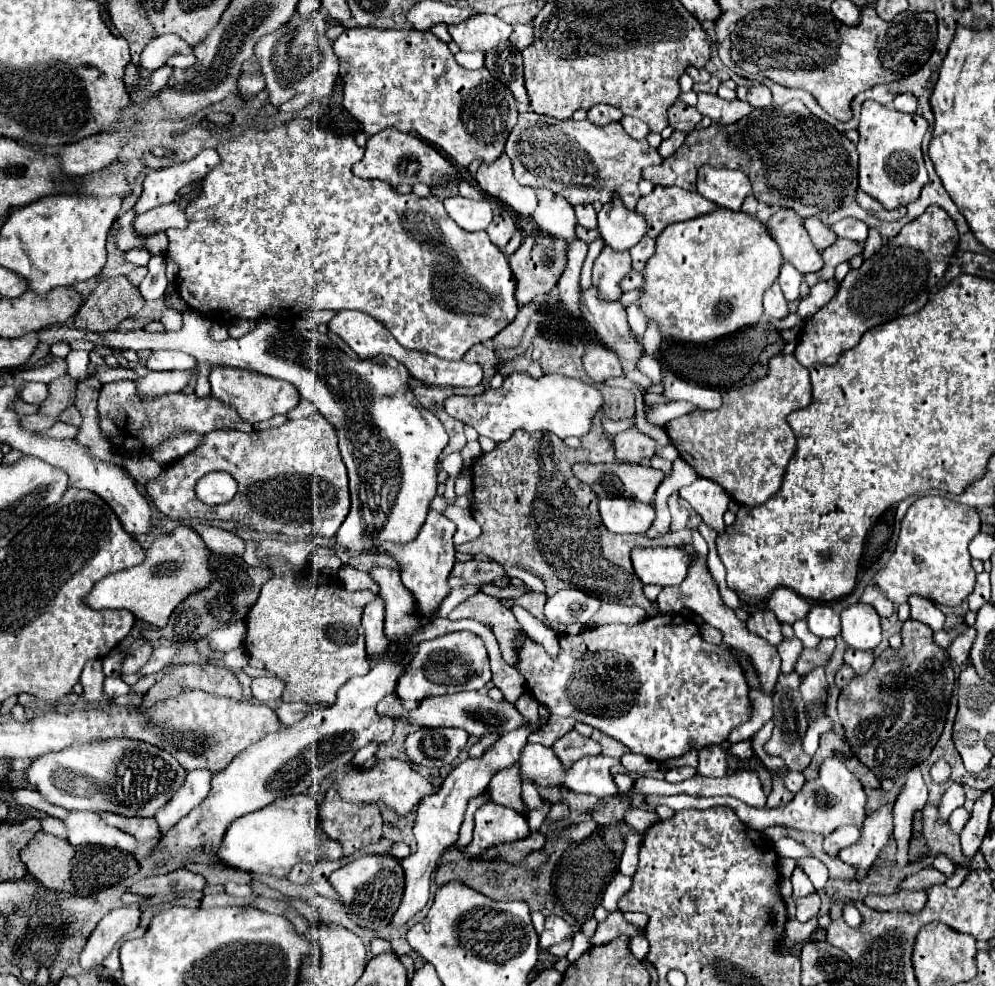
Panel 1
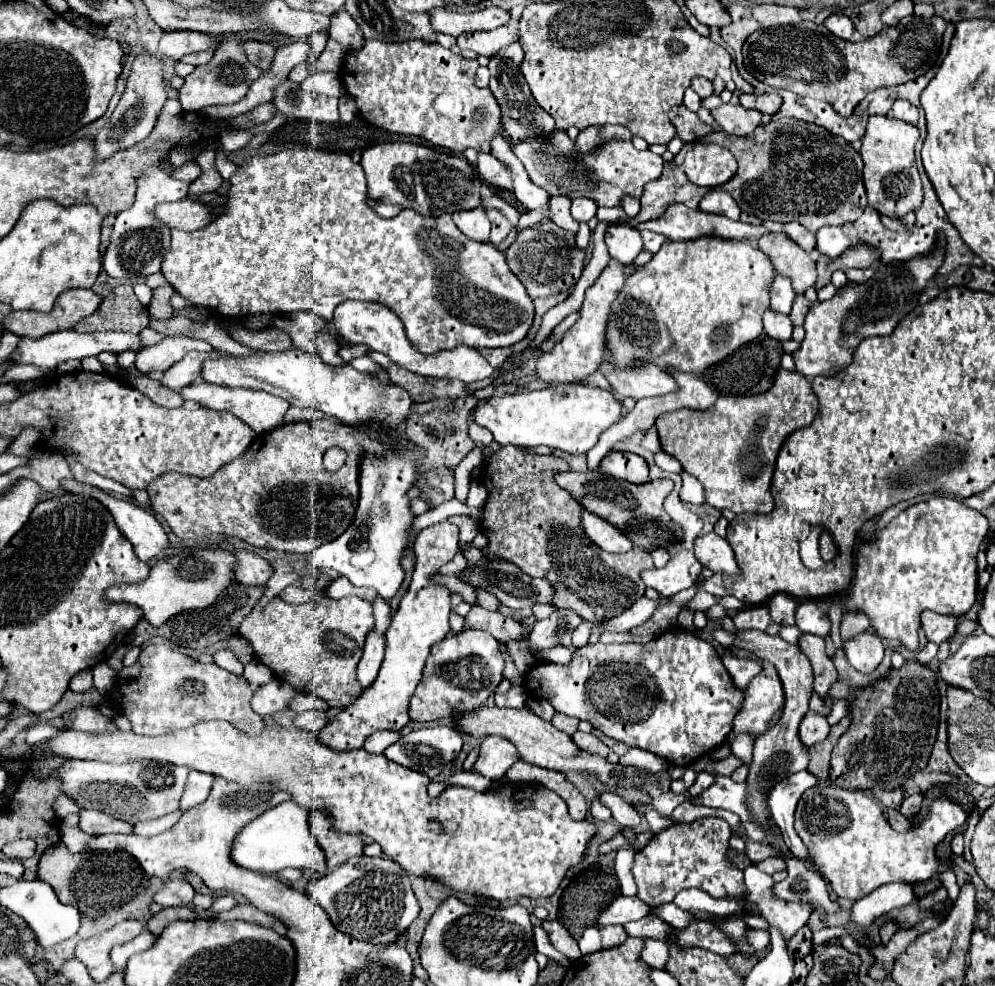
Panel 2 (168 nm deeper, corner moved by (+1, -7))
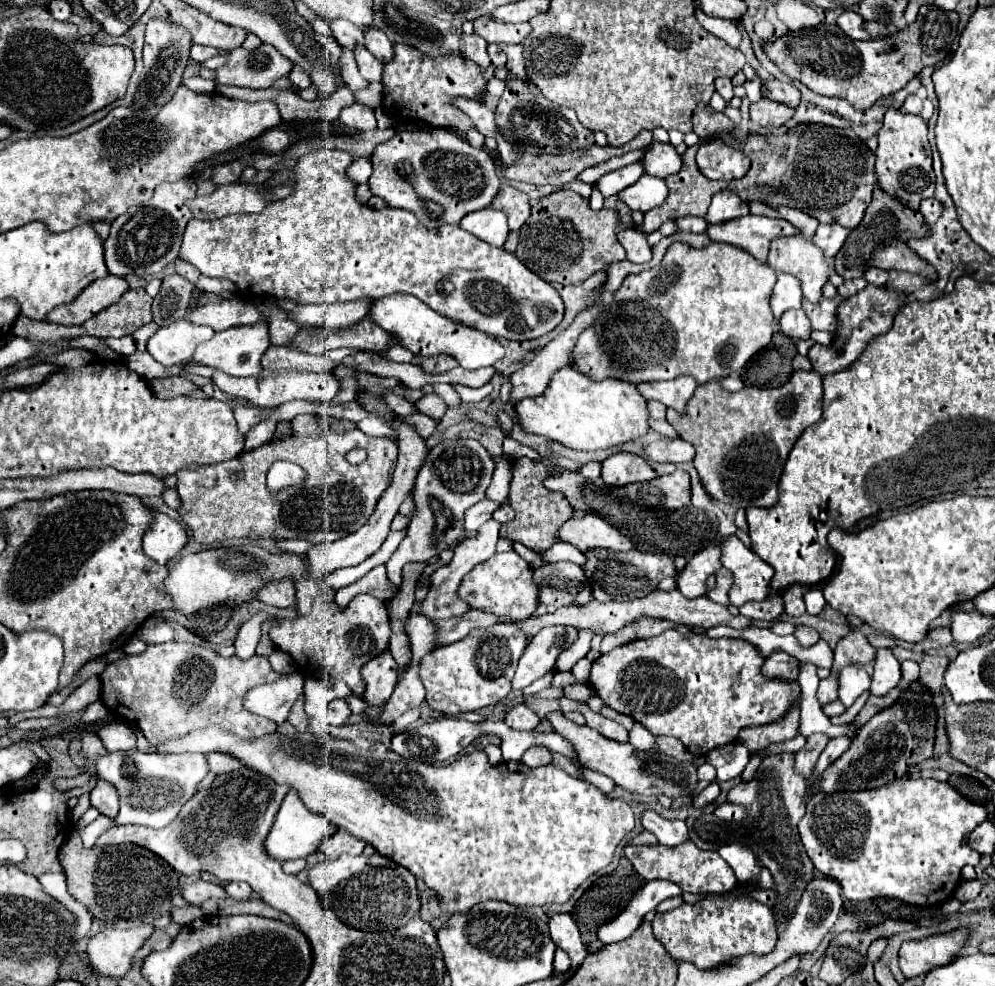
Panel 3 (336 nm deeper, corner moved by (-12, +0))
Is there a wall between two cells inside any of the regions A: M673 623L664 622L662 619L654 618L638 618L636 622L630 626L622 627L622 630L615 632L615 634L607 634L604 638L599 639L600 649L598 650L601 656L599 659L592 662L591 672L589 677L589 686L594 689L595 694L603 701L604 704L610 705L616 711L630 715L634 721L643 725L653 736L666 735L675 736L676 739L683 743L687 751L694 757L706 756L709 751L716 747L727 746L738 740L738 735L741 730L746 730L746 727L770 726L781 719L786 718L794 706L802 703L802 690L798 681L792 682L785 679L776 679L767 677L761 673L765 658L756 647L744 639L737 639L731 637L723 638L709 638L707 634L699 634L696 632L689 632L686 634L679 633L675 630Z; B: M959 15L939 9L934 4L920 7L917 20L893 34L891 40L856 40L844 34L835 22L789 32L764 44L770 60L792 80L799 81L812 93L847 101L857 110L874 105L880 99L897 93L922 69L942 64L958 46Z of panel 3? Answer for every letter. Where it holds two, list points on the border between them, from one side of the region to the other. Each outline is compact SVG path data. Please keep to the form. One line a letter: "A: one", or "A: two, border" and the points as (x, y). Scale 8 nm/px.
A: two, border (674, 629), (667, 628), (654, 636), (627, 642), (601, 656)
B: one

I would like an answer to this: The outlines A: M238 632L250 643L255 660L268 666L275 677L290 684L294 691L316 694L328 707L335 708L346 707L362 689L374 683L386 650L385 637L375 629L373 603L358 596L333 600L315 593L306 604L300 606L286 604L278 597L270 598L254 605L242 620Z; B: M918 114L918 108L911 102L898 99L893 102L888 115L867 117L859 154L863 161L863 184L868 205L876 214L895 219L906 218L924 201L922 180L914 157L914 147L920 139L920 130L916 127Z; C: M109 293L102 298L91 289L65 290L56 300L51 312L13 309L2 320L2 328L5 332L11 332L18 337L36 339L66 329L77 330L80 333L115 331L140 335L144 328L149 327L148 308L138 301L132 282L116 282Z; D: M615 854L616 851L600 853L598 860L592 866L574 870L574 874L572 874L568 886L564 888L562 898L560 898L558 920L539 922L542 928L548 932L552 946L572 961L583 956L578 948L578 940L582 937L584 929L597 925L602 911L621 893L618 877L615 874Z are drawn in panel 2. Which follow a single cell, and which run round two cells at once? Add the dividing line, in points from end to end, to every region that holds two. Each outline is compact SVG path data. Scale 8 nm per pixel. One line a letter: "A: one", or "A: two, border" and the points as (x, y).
A: two, border (374, 629), (364, 638), (361, 656), (355, 670), (357, 679), (363, 688)
B: two, border (888, 116), (902, 120), (915, 125)
C: two, border (102, 298), (96, 309), (83, 317), (73, 328)
D: two, border (557, 921), (567, 930), (577, 941)

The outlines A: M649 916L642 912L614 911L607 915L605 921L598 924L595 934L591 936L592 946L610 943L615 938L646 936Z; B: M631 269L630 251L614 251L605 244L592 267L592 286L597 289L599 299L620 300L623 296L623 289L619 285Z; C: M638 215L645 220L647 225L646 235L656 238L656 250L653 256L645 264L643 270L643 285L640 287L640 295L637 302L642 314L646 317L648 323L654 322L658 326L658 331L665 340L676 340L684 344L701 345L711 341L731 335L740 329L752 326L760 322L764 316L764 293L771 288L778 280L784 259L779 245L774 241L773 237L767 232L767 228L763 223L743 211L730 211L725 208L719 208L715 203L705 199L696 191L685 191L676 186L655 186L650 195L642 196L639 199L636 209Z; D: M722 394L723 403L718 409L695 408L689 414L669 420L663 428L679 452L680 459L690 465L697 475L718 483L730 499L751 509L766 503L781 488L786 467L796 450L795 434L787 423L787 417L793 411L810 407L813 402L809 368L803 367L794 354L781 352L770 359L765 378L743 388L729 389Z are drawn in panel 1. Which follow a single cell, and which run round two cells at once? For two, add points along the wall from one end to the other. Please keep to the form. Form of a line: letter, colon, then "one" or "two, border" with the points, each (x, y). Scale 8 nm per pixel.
A: two, border (623, 912), (623, 916), (629, 922), (645, 928)
B: one
C: two, border (719, 208), (695, 218), (668, 225), (656, 238)
D: one

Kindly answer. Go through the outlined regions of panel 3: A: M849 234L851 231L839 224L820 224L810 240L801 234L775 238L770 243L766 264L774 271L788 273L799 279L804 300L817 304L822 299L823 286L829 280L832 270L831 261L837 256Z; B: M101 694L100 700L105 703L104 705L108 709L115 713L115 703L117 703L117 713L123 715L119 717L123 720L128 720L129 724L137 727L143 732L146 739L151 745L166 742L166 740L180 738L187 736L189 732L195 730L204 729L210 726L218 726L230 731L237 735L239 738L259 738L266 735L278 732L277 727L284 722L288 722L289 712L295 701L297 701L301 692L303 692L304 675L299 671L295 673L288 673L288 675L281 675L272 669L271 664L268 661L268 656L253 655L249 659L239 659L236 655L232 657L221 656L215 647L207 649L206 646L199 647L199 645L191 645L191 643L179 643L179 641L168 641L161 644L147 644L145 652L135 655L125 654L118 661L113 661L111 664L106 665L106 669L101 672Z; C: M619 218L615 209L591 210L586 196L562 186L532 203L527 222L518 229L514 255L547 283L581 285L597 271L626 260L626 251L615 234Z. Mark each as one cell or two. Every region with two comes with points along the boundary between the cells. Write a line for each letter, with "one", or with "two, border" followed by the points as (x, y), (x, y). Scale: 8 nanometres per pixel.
A: two, border (810, 239), (821, 251), (830, 261)
B: two, border (282, 675), (272, 682), (256, 684), (242, 697), (246, 710), (268, 718), (277, 726)
C: one

